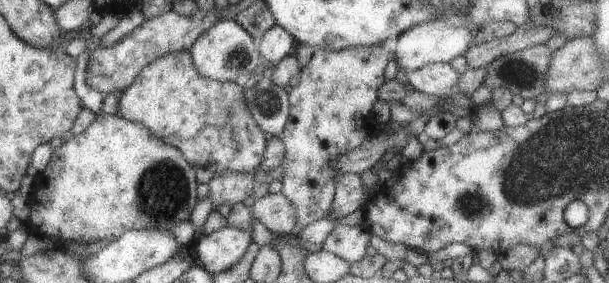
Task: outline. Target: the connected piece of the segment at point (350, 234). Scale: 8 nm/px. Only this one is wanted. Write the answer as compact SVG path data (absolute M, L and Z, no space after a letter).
M338 223L321 245L324 250L354 263L366 256L371 237L371 233L363 226Z

